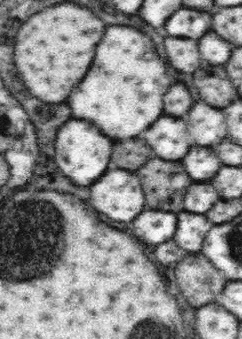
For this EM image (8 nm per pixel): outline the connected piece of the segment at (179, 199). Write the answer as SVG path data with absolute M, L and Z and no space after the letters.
M157 157L147 161L137 173L147 199L145 209L183 211L183 195L191 179L179 161L163 161Z

